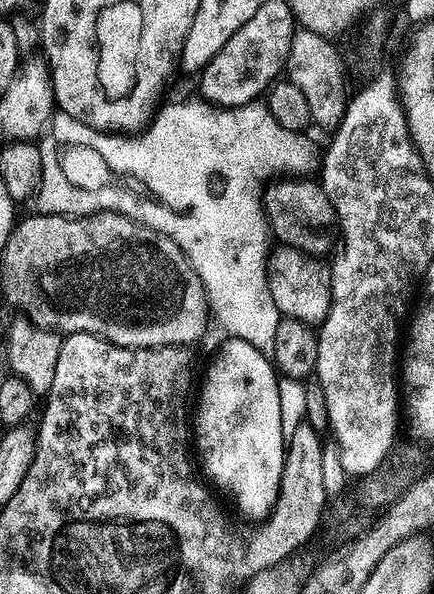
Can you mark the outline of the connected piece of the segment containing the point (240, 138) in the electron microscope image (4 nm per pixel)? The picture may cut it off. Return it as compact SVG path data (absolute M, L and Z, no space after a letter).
M200 98L177 100L174 104L163 104L160 105L156 115L152 117L148 127L140 134L114 134L109 130L87 126L83 122L71 118L66 112L54 111L47 125L47 131L39 140L43 166L42 178L35 191L36 211L47 216L92 216L95 212L118 212L121 216L138 220L140 224L145 224L148 228L154 228L157 232L170 236L175 242L175 246L179 246L179 250L183 250L183 254L199 274L216 323L218 320L219 323L223 324L232 339L251 342L251 346L262 350L272 349L275 342L275 330L283 317L275 306L275 298L271 298L271 290L269 289L267 255L271 246L271 233L269 221L265 219L263 187L267 181L270 181L278 174L304 173L301 171L309 164L309 150L305 147L304 140L301 139L303 137L298 133L287 131L283 126L279 126L279 122L275 122L269 107L261 102L244 104L238 108L219 108Z

